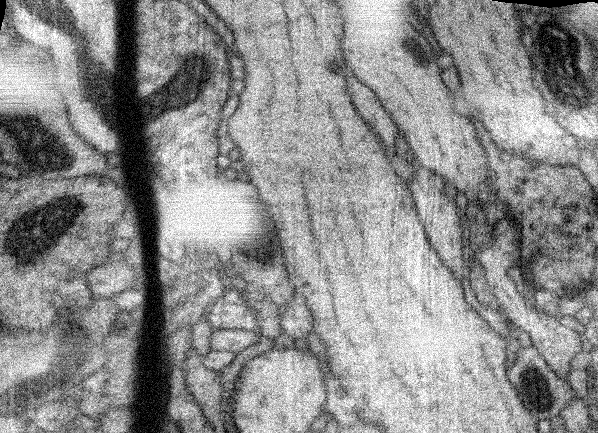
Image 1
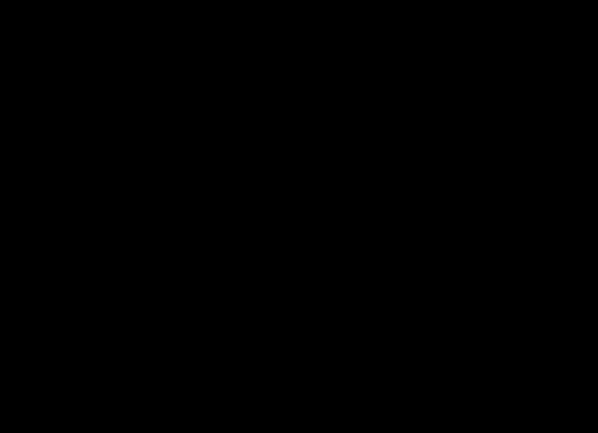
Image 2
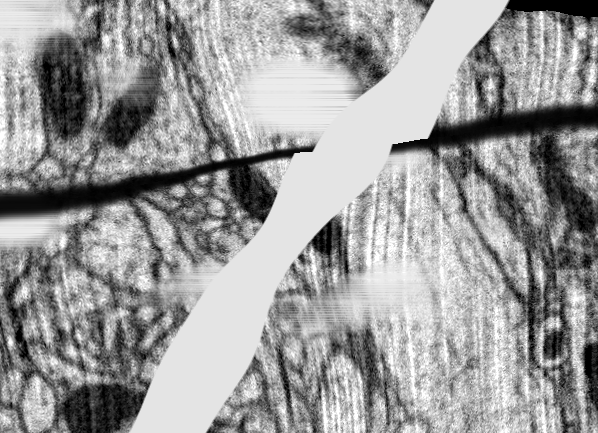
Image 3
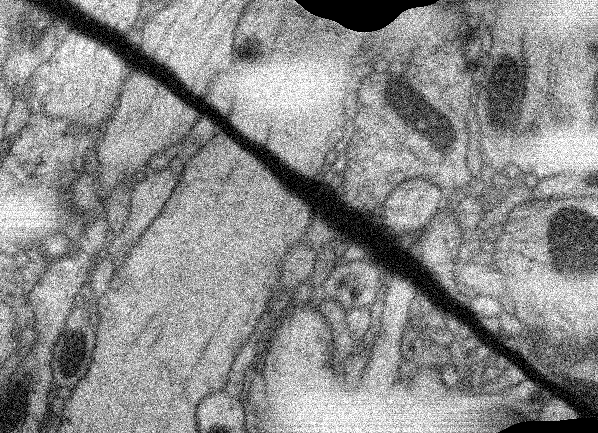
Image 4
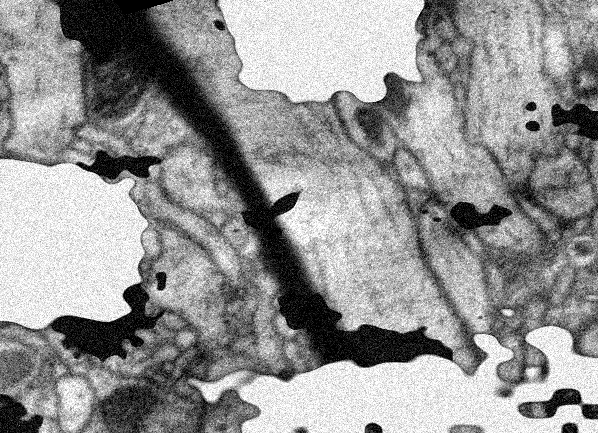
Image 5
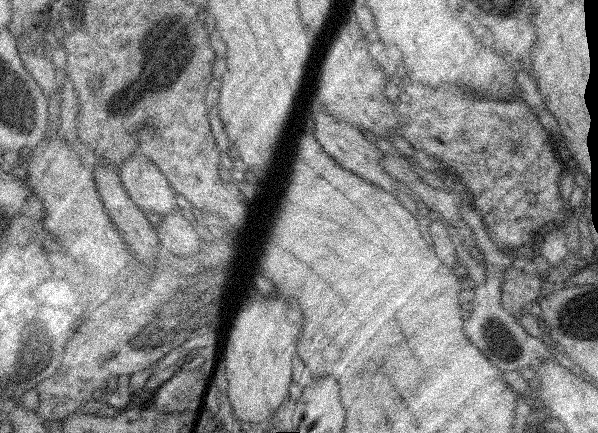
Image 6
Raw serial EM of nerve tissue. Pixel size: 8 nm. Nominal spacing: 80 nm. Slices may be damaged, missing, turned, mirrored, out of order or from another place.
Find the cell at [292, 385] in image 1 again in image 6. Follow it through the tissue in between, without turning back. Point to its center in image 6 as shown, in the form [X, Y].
[260, 368]

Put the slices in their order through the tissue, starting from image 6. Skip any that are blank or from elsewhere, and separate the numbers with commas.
6, 1, 4, 3, 5

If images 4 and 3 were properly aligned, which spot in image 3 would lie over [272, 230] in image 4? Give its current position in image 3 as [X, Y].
[371, 252]

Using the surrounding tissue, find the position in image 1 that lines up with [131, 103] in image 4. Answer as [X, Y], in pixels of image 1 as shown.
[479, 154]

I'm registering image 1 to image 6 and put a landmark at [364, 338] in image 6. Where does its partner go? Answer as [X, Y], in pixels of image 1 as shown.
[414, 384]

